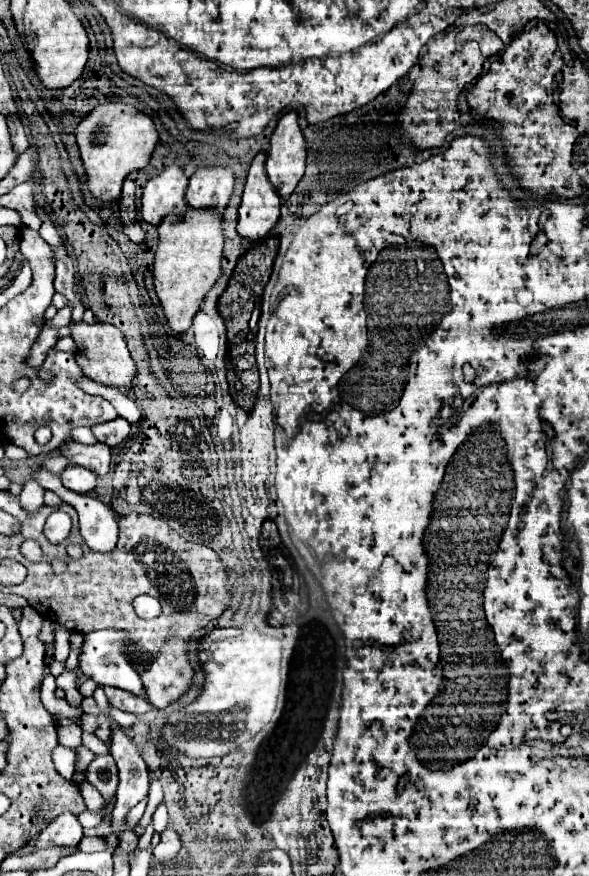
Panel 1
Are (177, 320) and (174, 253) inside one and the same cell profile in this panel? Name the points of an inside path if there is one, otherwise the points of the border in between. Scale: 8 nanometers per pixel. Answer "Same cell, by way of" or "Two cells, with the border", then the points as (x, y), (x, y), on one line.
Same cell, by way of (180, 287)

